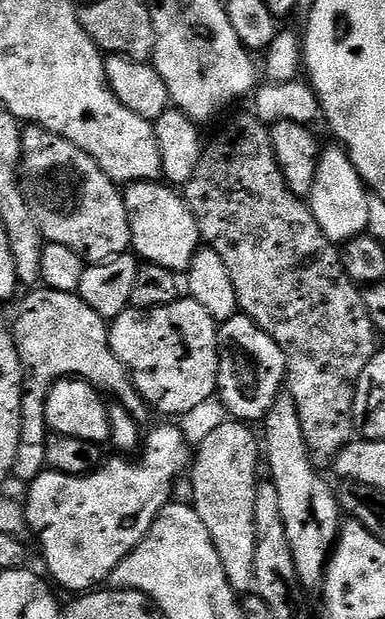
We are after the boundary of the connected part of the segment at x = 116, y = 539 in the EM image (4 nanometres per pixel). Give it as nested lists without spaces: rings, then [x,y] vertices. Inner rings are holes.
[[[156,427],[149,435],[147,432],[143,440],[142,450],[136,457],[140,459],[131,463],[128,460],[131,458],[116,458],[120,459],[112,459],[109,463],[107,460],[86,475],[63,475],[45,469],[27,488],[28,529],[33,536],[36,534],[36,539],[40,542],[40,551],[48,566],[47,574],[57,588],[65,587],[71,593],[87,593],[107,584],[116,566],[143,541],[158,513],[173,498],[172,486],[183,471],[185,474],[189,470],[194,451],[191,446],[188,448],[188,439],[178,428]]]

